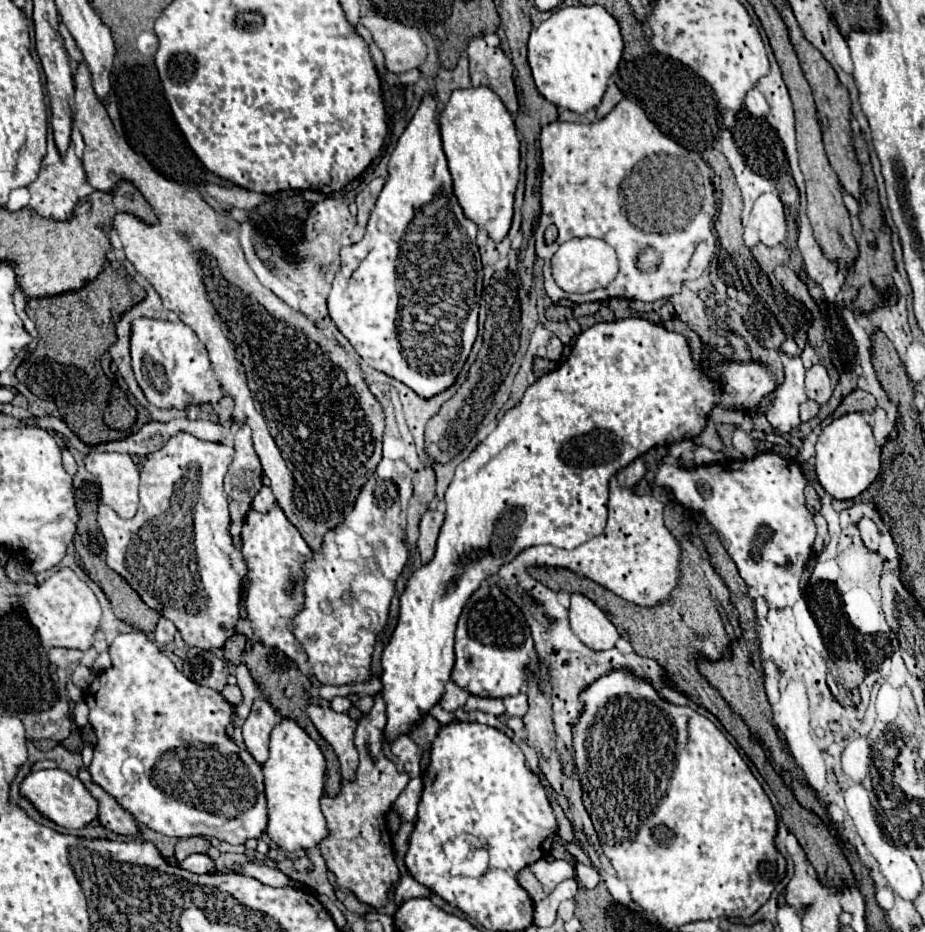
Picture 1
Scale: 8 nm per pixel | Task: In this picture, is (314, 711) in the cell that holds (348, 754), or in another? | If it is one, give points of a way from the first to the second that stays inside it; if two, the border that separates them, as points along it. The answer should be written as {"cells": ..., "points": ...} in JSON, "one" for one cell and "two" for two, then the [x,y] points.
{"cells":"one","points":[[349,752],[338,740]]}

